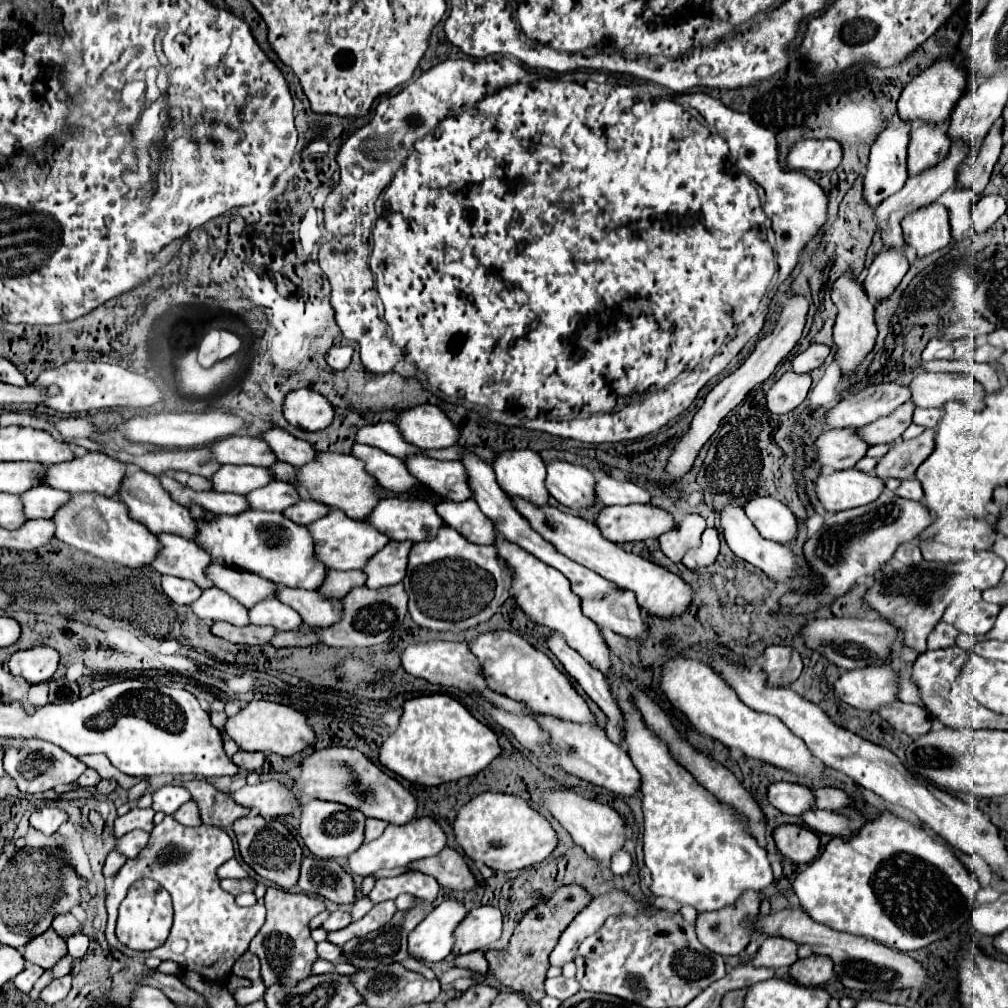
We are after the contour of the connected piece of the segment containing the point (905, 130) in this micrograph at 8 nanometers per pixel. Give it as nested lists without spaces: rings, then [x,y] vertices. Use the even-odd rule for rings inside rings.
[[[898,117],[892,119],[892,125],[882,131],[882,135],[876,139],[876,143],[870,149],[870,161],[864,173],[864,201],[868,207],[878,207],[884,199],[894,195],[900,187],[904,187],[906,175],[906,149],[908,149],[908,137],[910,137],[910,125],[906,121],[900,121]]]

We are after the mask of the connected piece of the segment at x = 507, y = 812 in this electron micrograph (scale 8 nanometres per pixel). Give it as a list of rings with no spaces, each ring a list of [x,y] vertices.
[[[492,791],[474,797],[458,811],[454,833],[470,859],[482,861],[494,871],[518,871],[540,863],[548,859],[558,845],[558,837],[550,821],[532,809],[526,799]]]

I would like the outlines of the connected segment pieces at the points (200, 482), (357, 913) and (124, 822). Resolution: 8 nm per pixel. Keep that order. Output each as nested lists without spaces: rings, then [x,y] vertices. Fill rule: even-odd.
[[[178,471],[174,475],[176,481],[180,481],[182,485],[194,489],[194,491],[210,491],[212,489],[212,481],[210,479],[204,479],[202,475],[192,475],[192,473],[184,473],[184,471]]]
[[[360,897],[360,899],[354,903],[354,909],[352,909],[352,917],[354,917],[354,921],[360,919],[360,917],[364,917],[372,907],[374,907],[374,903],[372,903],[368,897]]]
[[[132,807],[126,815],[122,815],[114,821],[114,833],[116,833],[116,837],[122,837],[122,835],[126,835],[128,831],[134,831],[134,829],[152,831],[152,827],[154,827],[152,819],[154,819],[152,807],[148,807],[148,809]]]

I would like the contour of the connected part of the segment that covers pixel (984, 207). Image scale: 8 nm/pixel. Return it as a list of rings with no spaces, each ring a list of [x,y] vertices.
[[[986,195],[976,205],[972,205],[972,229],[976,233],[988,231],[1006,213],[1006,201],[1000,195]]]

